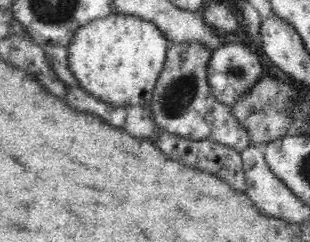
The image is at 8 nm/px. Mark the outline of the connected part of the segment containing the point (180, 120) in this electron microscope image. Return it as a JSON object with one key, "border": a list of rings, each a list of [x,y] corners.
{"border":[[[203,42],[170,43],[166,64],[155,82],[150,109],[156,123],[169,134],[188,141],[213,141],[241,153],[252,145],[250,134],[232,109],[212,93],[208,84],[208,64],[212,52],[212,47]]]}

